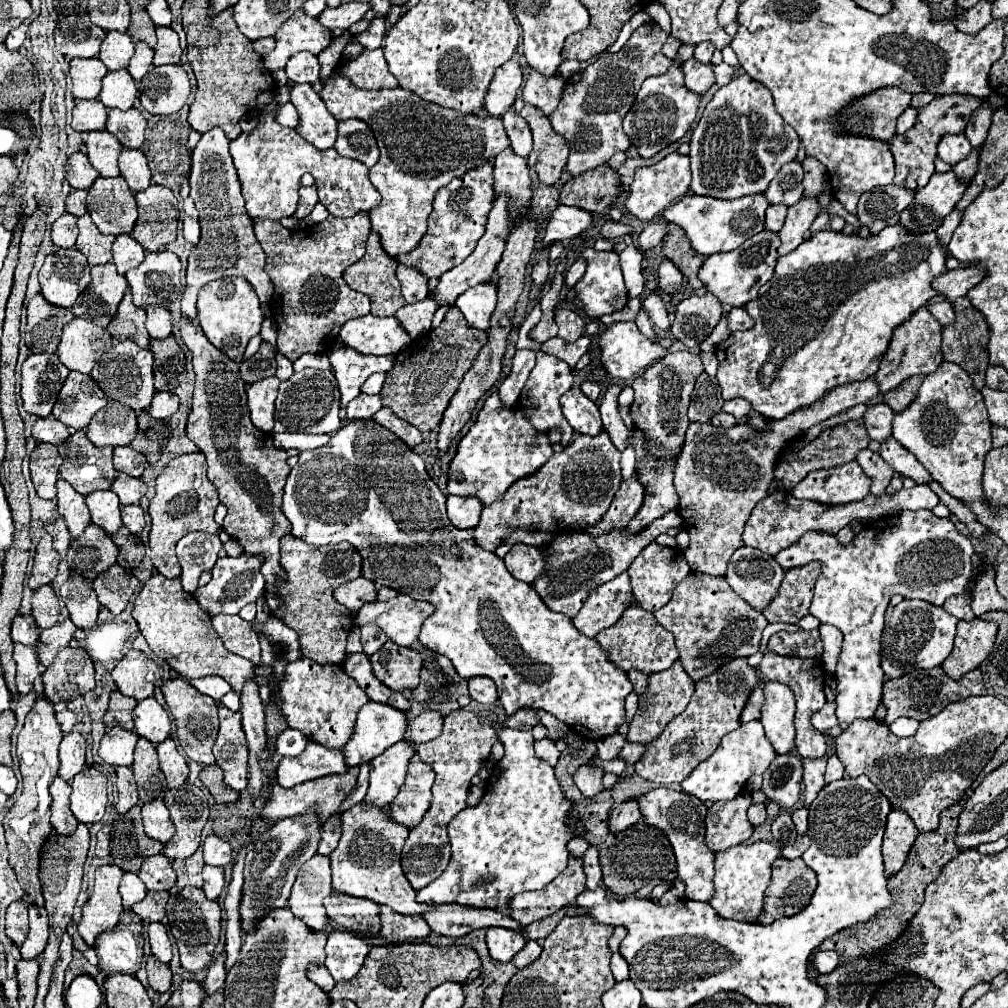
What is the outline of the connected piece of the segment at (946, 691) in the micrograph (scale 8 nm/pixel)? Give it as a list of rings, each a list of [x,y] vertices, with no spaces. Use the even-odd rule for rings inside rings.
[[[937,666],[935,670],[915,670],[911,674],[905,674],[899,680],[887,680],[883,684],[883,704],[887,706],[887,716],[885,716],[885,724],[895,722],[901,716],[913,718],[913,720],[927,720],[935,714],[939,714],[945,706],[949,706],[951,702],[959,702],[963,698],[969,696],[983,696],[985,694],[985,686],[983,686],[983,678],[981,678],[981,670],[971,670],[967,672],[967,676],[959,678],[959,680],[951,680],[941,666]]]

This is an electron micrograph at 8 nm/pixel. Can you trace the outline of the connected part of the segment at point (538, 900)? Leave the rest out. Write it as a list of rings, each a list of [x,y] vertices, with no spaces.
[[[569,858],[569,864],[561,876],[557,876],[545,890],[517,894],[511,900],[511,916],[523,926],[533,920],[547,918],[557,910],[575,902],[575,898],[585,890],[585,874],[581,858]]]

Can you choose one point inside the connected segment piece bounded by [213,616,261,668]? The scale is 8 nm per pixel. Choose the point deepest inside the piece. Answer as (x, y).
(239, 638)

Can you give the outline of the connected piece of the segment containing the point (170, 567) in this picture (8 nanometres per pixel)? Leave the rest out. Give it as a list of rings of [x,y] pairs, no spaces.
[[[203,452],[177,456],[165,466],[165,470],[157,476],[155,496],[149,502],[149,516],[151,516],[149,546],[151,546],[151,560],[157,572],[161,572],[165,578],[175,578],[181,574],[181,566],[177,566],[175,544],[187,532],[201,530],[215,534],[219,530],[217,522],[213,520],[217,506],[219,506],[217,488],[207,478],[207,460]]]

